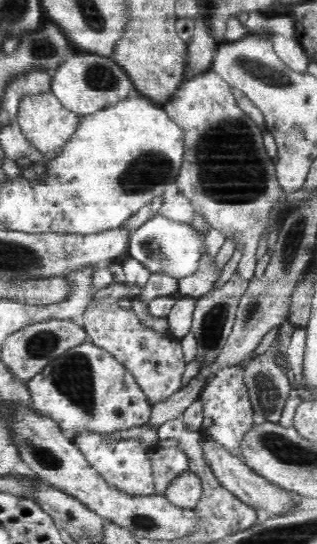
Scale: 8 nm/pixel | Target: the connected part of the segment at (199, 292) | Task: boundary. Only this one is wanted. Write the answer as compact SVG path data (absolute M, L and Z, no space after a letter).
M203 255L198 269L192 275L179 280L180 295L198 299L215 290L216 283L222 275L222 267L215 264L215 257L216 255Z

